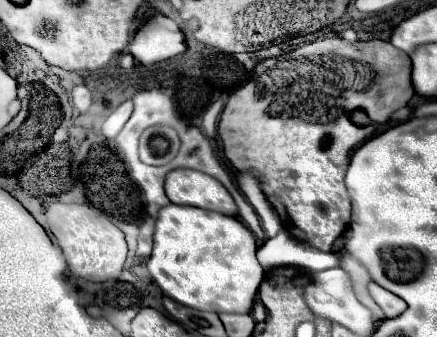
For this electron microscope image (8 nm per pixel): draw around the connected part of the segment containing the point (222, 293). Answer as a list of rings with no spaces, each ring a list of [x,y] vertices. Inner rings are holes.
[[[169,204],[159,210],[153,240],[153,254],[147,268],[165,296],[189,308],[211,310],[217,314],[251,312],[235,308],[253,308],[265,272],[255,258],[255,236],[243,222],[195,206]]]

